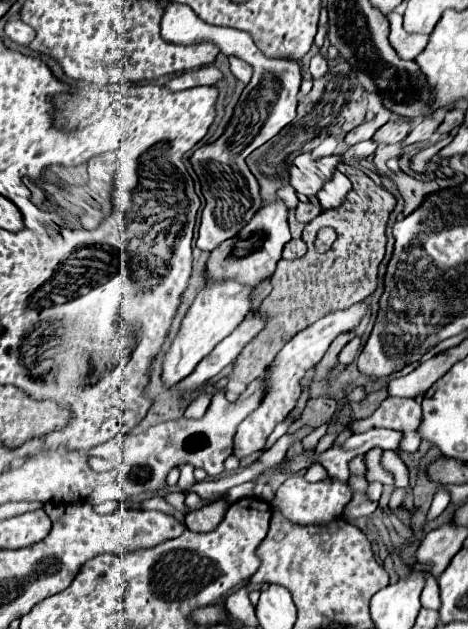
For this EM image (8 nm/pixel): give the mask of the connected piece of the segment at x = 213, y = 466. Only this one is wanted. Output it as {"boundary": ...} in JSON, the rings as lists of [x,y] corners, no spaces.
{"boundary":[[[259,377],[249,383],[249,387],[239,395],[235,403],[229,403],[223,393],[217,393],[211,399],[207,413],[197,421],[181,417],[175,421],[153,425],[143,433],[129,433],[125,437],[121,463],[115,469],[115,481],[121,485],[123,495],[137,497],[141,493],[153,493],[157,489],[163,489],[167,485],[165,483],[167,473],[181,463],[191,463],[195,467],[201,467],[211,477],[221,475],[223,461],[233,453],[233,435],[237,431],[237,425],[251,411],[255,411],[255,407],[261,405],[265,393],[267,393],[265,381]]]}

